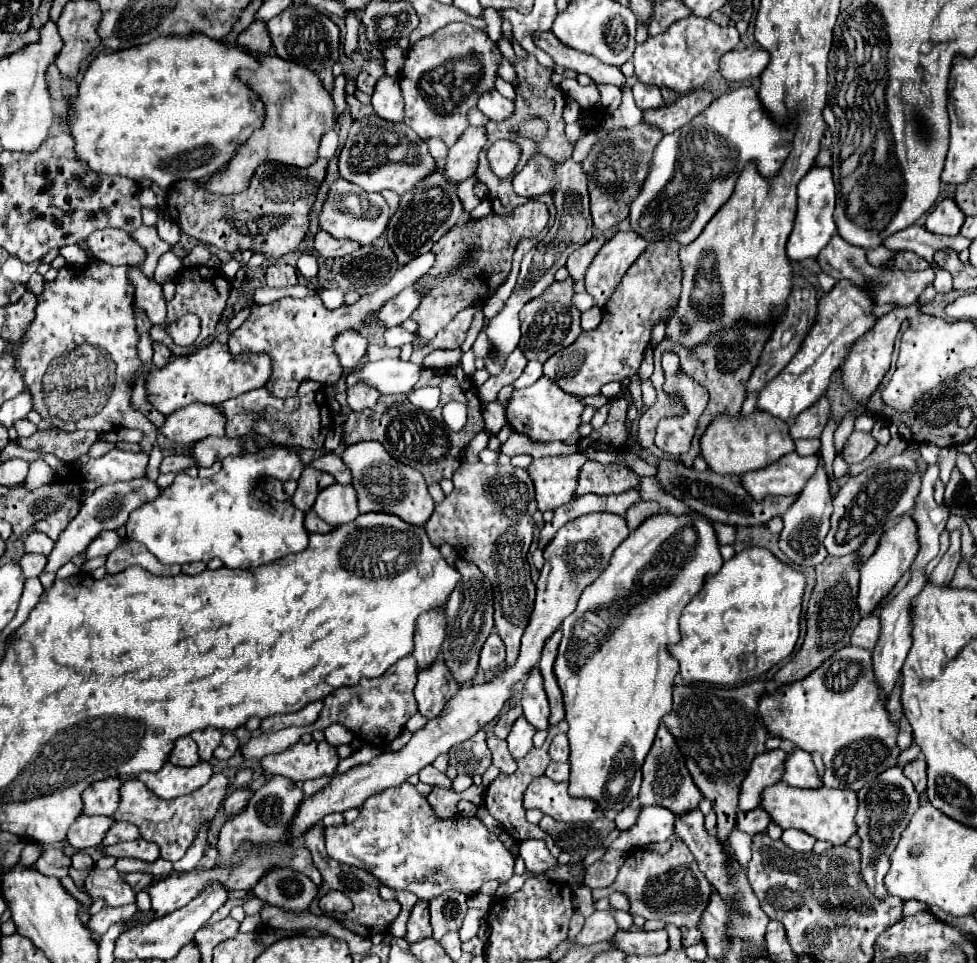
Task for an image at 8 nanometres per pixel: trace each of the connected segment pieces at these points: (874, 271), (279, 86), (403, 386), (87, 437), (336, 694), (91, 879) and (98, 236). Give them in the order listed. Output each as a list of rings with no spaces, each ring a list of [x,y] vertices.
[[[833,235],[833,239],[827,243],[827,247],[819,253],[819,265],[821,269],[839,279],[851,279],[855,283],[859,283],[859,287],[865,287],[873,293],[873,299],[883,305],[883,303],[897,303],[897,305],[911,305],[917,303],[919,295],[925,291],[927,285],[933,283],[935,273],[933,269],[925,269],[925,271],[889,271],[883,267],[873,267],[867,263],[865,253],[861,247],[849,245],[847,241],[843,241],[839,235]]]
[[[255,55],[259,59],[259,67],[255,71],[239,71],[239,79],[251,85],[251,89],[263,99],[265,117],[263,127],[239,147],[235,159],[221,167],[219,171],[207,175],[207,179],[199,179],[197,185],[203,185],[207,191],[215,195],[237,195],[245,191],[251,183],[251,175],[255,175],[255,167],[263,163],[285,163],[293,167],[309,167],[317,161],[319,139],[327,129],[333,129],[335,123],[335,105],[331,95],[323,89],[319,77],[307,67],[299,67],[295,63],[287,63],[277,55]]]
[[[383,359],[375,363],[365,363],[363,367],[357,367],[355,371],[347,373],[345,383],[347,387],[365,383],[373,389],[377,389],[381,395],[397,395],[397,393],[409,393],[413,385],[419,379],[421,367],[417,367],[411,361],[401,359]]]
[[[51,427],[51,429],[35,431],[31,437],[25,437],[25,439],[17,437],[15,443],[19,447],[41,451],[41,453],[51,453],[67,463],[73,463],[89,451],[89,447],[97,441],[97,437],[99,435],[95,431],[67,433],[67,431],[59,431],[57,427]]]
[[[407,655],[399,659],[387,673],[389,675],[381,675],[377,679],[363,679],[353,687],[339,687],[329,693],[323,699],[323,711],[319,719],[311,727],[305,727],[307,733],[313,733],[315,729],[323,731],[333,723],[339,723],[347,727],[353,735],[357,735],[361,741],[377,749],[385,749],[395,737],[403,733],[405,723],[417,713],[417,703],[413,697],[413,687],[417,683],[417,661],[413,655]]]
[[[93,867],[81,889],[91,897],[91,901],[103,899],[107,907],[121,907],[127,903],[135,903],[131,887],[123,883],[123,879],[119,879],[115,867],[105,871]]]
[[[119,229],[95,231],[85,245],[93,257],[109,265],[139,265],[145,259],[145,249]]]

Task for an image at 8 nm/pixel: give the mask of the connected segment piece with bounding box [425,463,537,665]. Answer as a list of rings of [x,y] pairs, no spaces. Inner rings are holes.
[[[461,463],[461,467],[453,475],[453,483],[455,483],[453,493],[449,493],[435,507],[433,515],[425,523],[425,531],[433,547],[439,547],[441,543],[449,543],[459,553],[461,559],[475,563],[481,569],[481,573],[491,581],[493,597],[495,597],[495,629],[507,647],[505,665],[513,665],[519,655],[521,637],[529,623],[533,601],[535,601],[535,585],[531,581],[529,563],[527,563],[527,551],[533,541],[533,513],[537,511],[535,487],[525,469],[519,469],[513,465],[499,465],[499,463],[493,463],[493,465]]]

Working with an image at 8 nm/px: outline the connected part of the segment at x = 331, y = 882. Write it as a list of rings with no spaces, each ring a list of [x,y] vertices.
[[[315,825],[315,827],[311,827],[311,829],[303,835],[305,847],[307,847],[309,853],[311,853],[313,865],[315,865],[315,867],[321,871],[321,875],[323,875],[323,885],[321,885],[321,889],[319,889],[319,895],[325,895],[325,891],[333,891],[333,889],[335,889],[335,891],[345,893],[345,895],[353,901],[353,909],[351,909],[349,913],[337,913],[337,915],[335,915],[335,917],[339,919],[339,923],[341,923],[343,927],[347,927],[349,931],[353,931],[353,933],[357,933],[357,935],[361,935],[361,937],[371,937],[371,935],[375,935],[375,933],[387,933],[387,931],[389,931],[389,925],[391,925],[393,919],[399,915],[399,903],[397,903],[397,901],[383,901],[383,899],[379,897],[379,889],[377,889],[379,883],[377,883],[377,879],[375,879],[371,873],[367,873],[367,871],[363,871],[363,869],[359,869],[359,873],[349,873],[349,867],[347,867],[347,865],[329,859],[327,853],[325,853],[323,831],[325,831],[325,827]]]

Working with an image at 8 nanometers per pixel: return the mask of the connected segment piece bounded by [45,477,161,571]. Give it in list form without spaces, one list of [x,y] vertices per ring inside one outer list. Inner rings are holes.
[[[139,477],[139,479],[133,479],[129,483],[111,483],[111,485],[101,485],[93,491],[93,495],[89,495],[85,501],[83,501],[83,507],[81,511],[77,513],[77,517],[67,525],[67,529],[59,535],[57,543],[55,543],[55,549],[51,551],[49,555],[49,561],[47,561],[47,567],[45,571],[57,571],[59,567],[63,567],[69,559],[85,553],[85,549],[89,547],[89,543],[101,533],[101,531],[107,531],[107,529],[119,529],[125,525],[129,513],[133,509],[139,509],[141,505],[145,505],[147,501],[153,501],[157,495],[159,495],[159,487],[149,481],[147,477]]]

